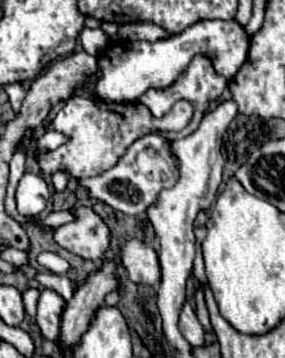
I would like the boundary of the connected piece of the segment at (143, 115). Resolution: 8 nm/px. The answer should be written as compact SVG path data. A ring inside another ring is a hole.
M70 97L64 107L56 113L56 117L48 123L46 129L58 131L66 135L66 143L54 151L36 153L36 161L44 173L66 171L70 179L84 179L100 175L102 171L114 167L118 159L126 153L126 149L140 137L150 131L166 129L166 131L180 131L188 125L193 117L194 106L186 100L177 101L162 119L156 119L144 109L144 105L136 103L106 103L100 99L90 97Z

